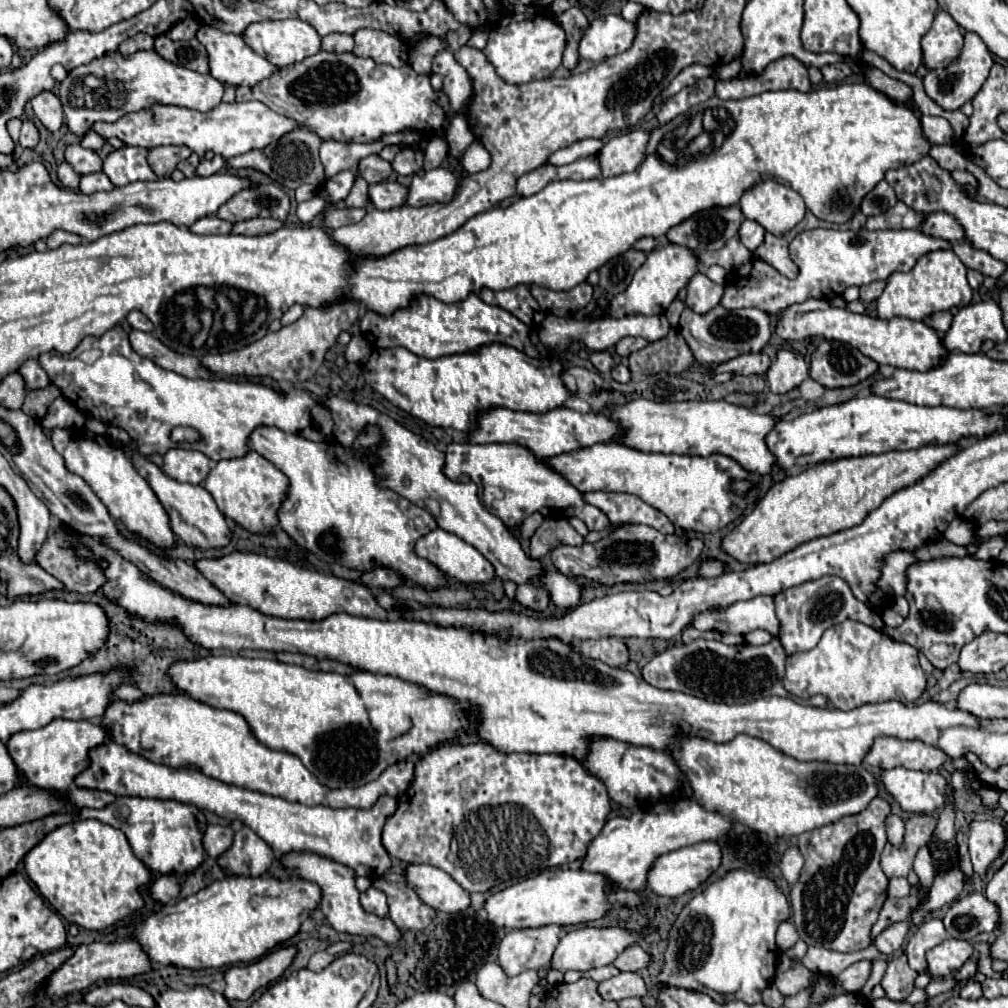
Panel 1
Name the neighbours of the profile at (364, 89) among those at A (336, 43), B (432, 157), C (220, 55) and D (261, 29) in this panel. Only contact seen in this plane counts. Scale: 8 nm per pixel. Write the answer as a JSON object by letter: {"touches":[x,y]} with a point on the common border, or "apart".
{"A":{"touches":[335,51]},"B":{"touches":[436,134]},"C":{"touches":[257,83]},"D":{"touches":[299,61]}}

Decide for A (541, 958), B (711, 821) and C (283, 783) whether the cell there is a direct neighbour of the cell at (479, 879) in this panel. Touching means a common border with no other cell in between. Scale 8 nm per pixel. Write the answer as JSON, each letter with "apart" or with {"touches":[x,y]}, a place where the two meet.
{"A":"apart","B":{"touches":[595,837]},"C":{"touches":[409,782]}}

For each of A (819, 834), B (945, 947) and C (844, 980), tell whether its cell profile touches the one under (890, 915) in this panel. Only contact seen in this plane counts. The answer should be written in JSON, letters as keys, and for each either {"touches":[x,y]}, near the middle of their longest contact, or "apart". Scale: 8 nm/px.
{"A":{"touches":[877,916]},"B":"apart","C":"apart"}

